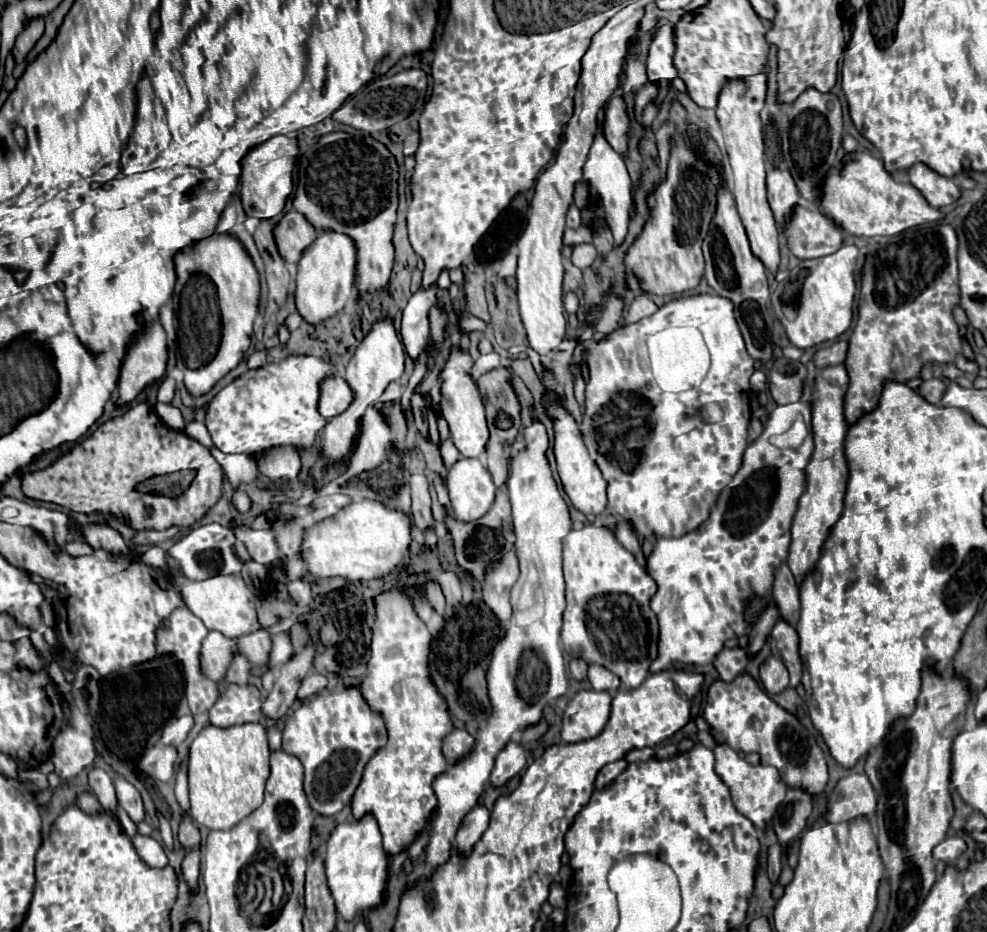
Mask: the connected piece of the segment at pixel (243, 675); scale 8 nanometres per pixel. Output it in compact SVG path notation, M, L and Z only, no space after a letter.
M236 654L234 660L232 660L232 666L226 672L226 682L242 684L242 682L248 680L248 672L250 672L250 662L244 656Z

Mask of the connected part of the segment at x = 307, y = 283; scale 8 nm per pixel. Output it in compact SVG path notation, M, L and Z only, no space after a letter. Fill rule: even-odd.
M320 230L318 238L304 250L298 262L298 282L296 282L296 306L306 322L318 324L334 314L338 314L348 302L356 286L356 260L358 248L348 234Z

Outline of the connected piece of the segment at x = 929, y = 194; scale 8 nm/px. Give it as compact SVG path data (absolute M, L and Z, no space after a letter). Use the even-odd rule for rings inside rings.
M914 164L908 170L908 176L910 176L910 182L924 194L928 204L934 208L942 208L960 200L958 184L952 178L940 176L926 164Z

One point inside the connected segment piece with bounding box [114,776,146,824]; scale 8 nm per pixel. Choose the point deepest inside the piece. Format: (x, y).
(129, 798)

